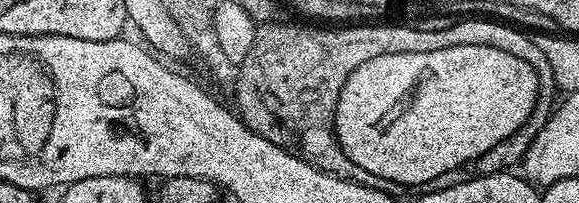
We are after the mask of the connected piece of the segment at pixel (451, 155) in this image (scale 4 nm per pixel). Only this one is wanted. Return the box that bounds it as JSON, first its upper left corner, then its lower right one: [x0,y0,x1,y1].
[335,44,541,184]

